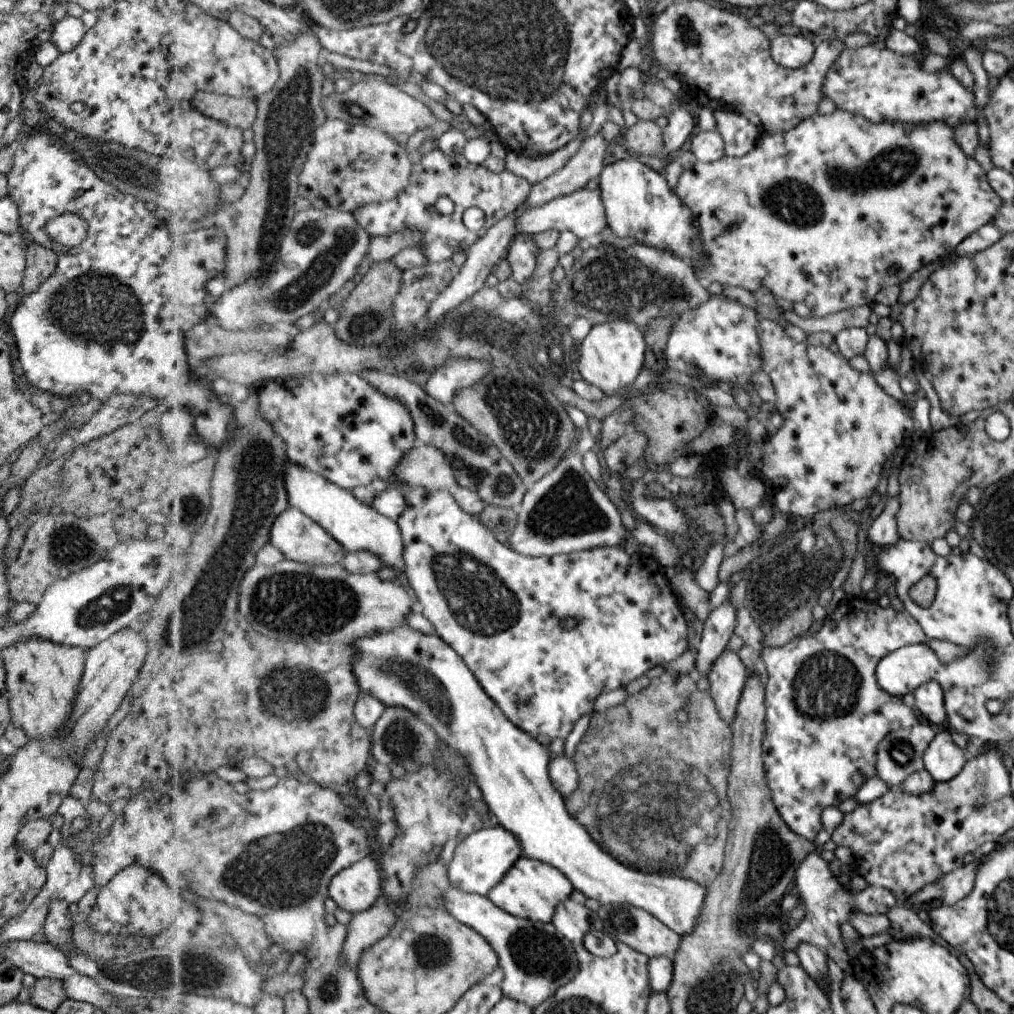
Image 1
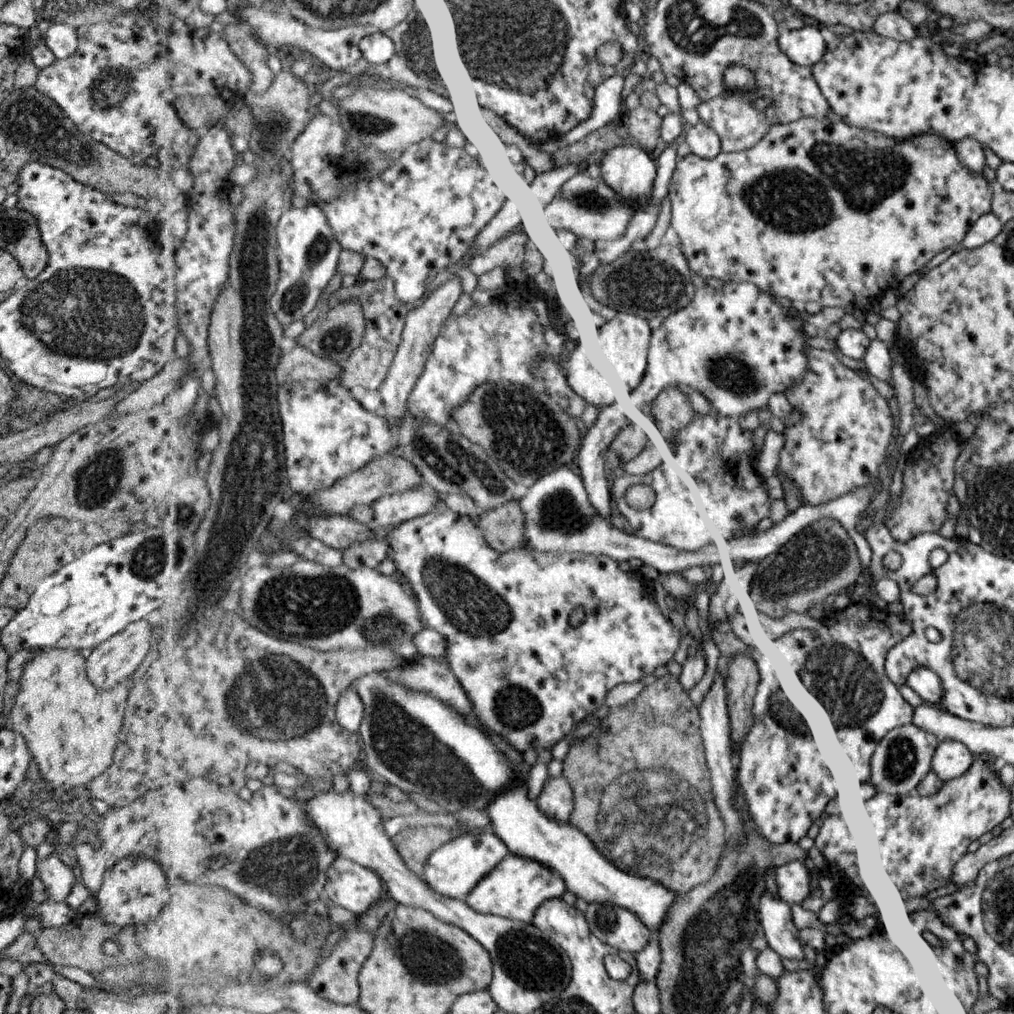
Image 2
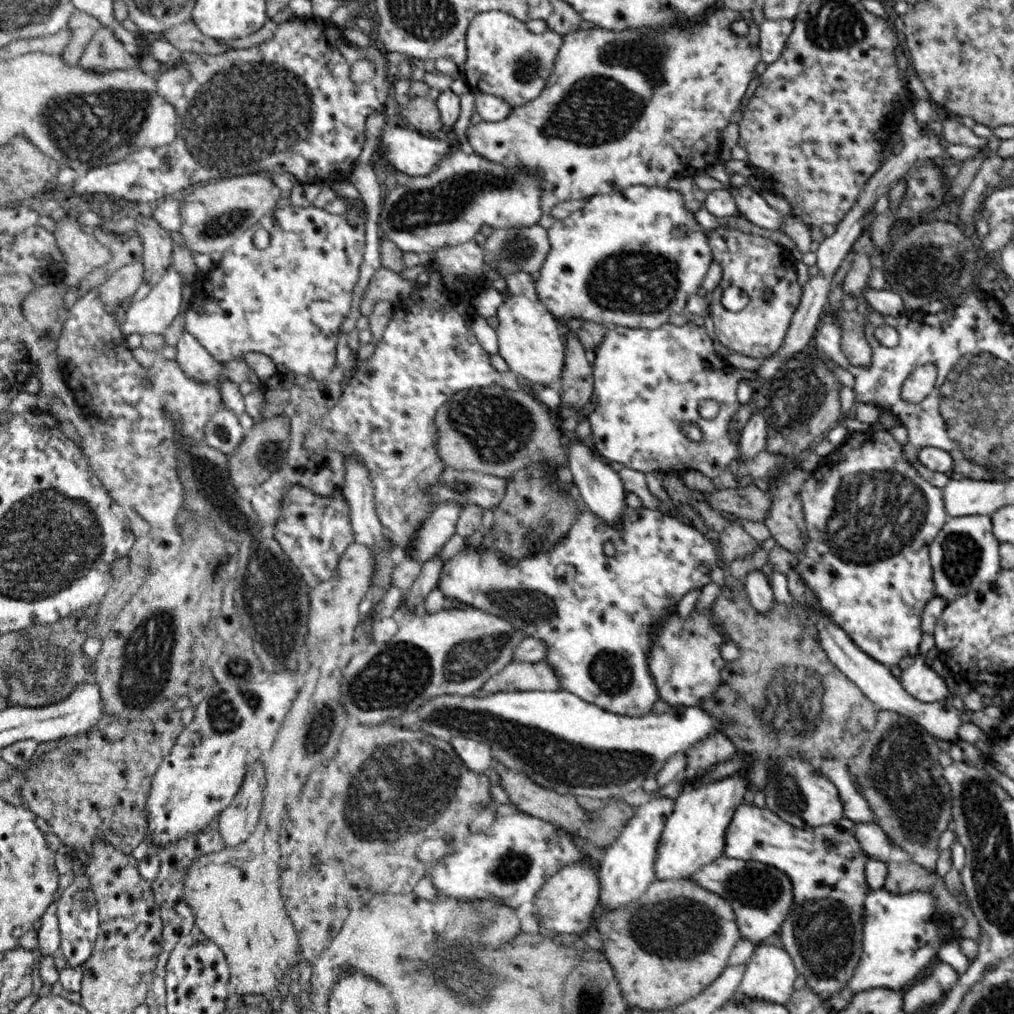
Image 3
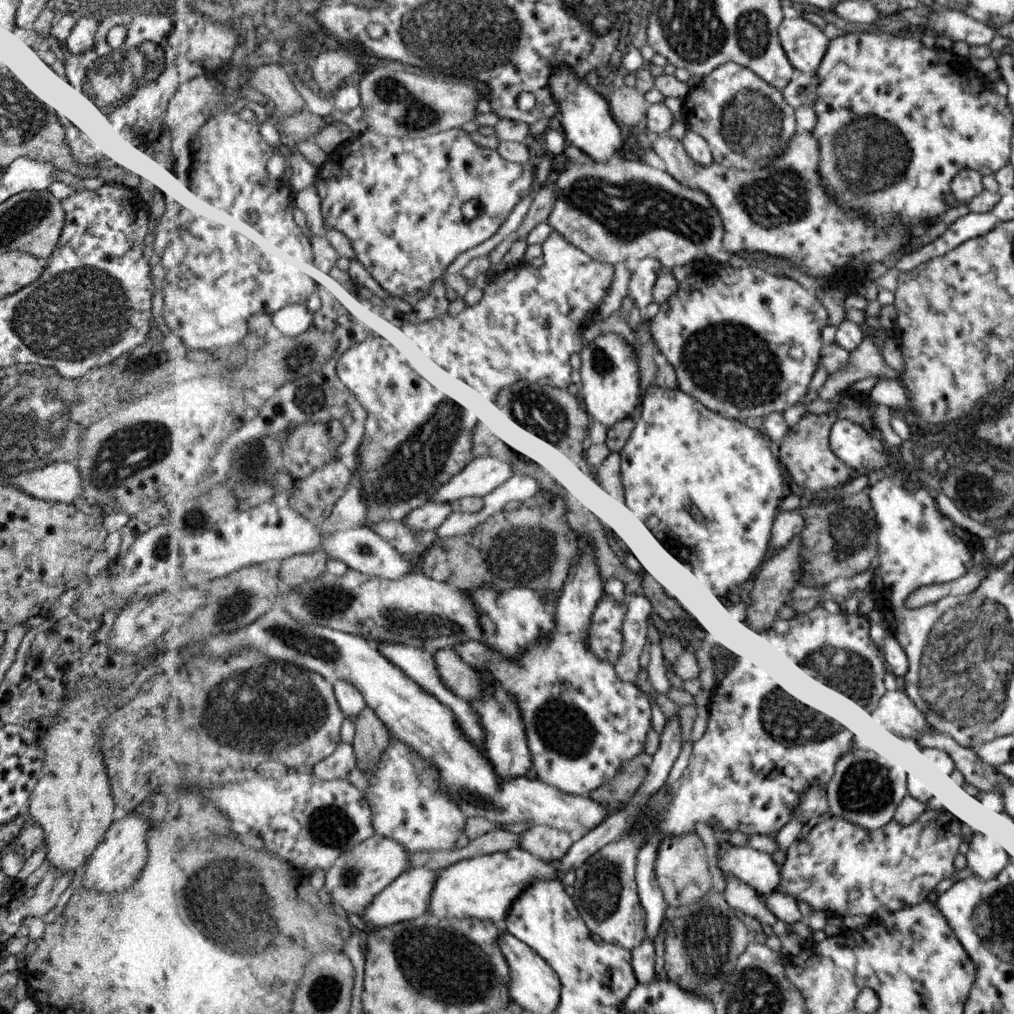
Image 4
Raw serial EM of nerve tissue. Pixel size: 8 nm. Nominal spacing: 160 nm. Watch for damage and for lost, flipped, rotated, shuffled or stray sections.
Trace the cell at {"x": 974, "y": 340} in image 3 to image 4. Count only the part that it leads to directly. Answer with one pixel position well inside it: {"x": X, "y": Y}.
{"x": 966, "y": 672}

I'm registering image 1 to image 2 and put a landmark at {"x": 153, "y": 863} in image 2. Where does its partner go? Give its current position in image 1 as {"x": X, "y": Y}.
{"x": 156, "y": 861}

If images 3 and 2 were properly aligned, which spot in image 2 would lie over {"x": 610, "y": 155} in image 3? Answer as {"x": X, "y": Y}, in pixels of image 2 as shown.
{"x": 776, "y": 249}

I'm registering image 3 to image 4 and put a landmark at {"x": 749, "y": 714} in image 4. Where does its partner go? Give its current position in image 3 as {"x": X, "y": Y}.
{"x": 822, "y": 555}

